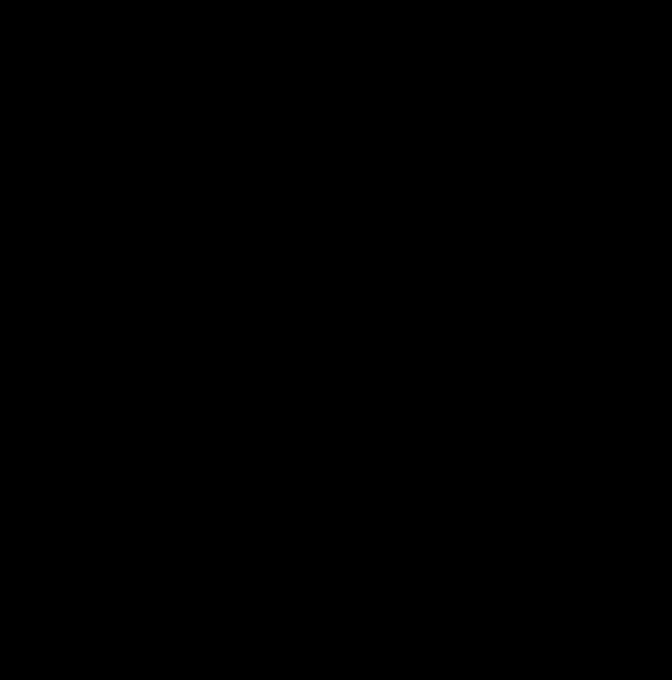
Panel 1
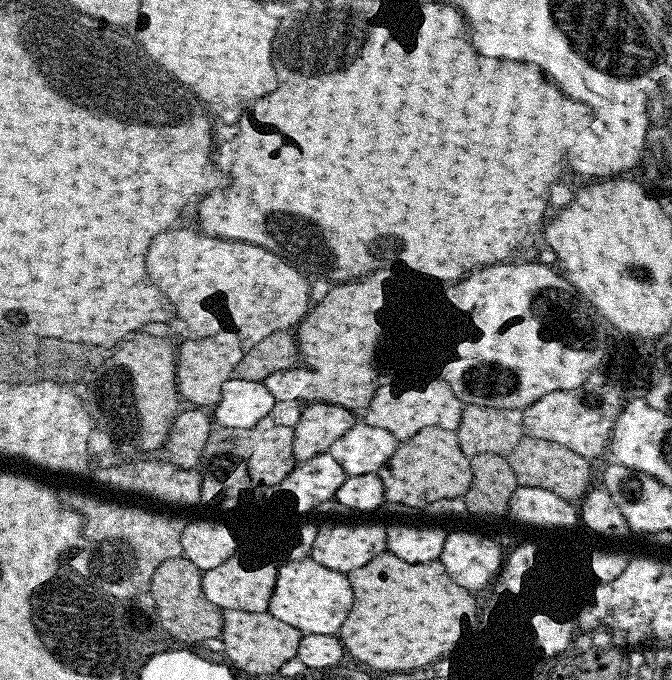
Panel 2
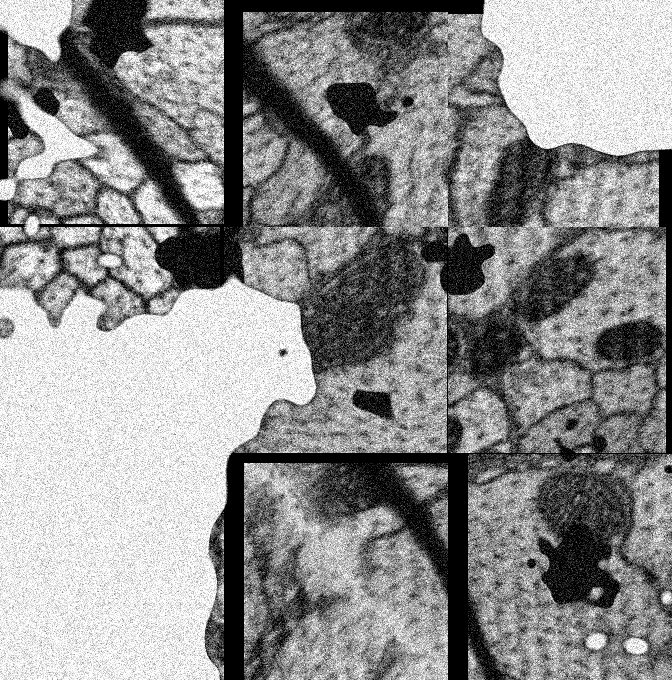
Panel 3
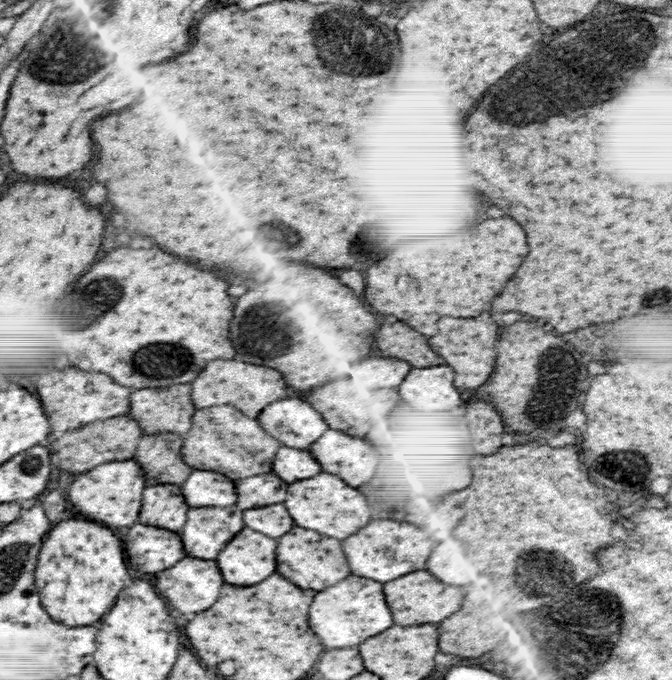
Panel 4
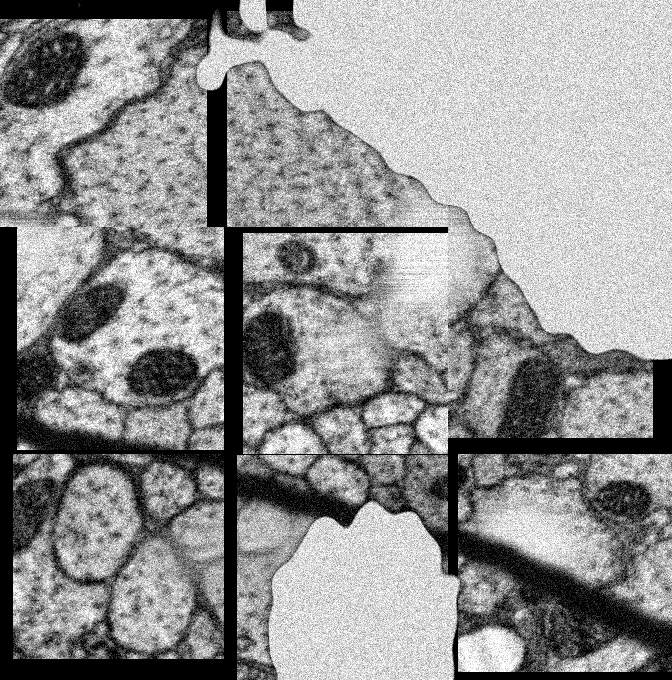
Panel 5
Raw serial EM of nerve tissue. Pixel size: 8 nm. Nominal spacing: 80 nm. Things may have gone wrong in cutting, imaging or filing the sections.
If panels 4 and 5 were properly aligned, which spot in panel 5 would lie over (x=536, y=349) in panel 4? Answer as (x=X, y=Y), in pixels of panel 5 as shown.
(x=514, y=361)

